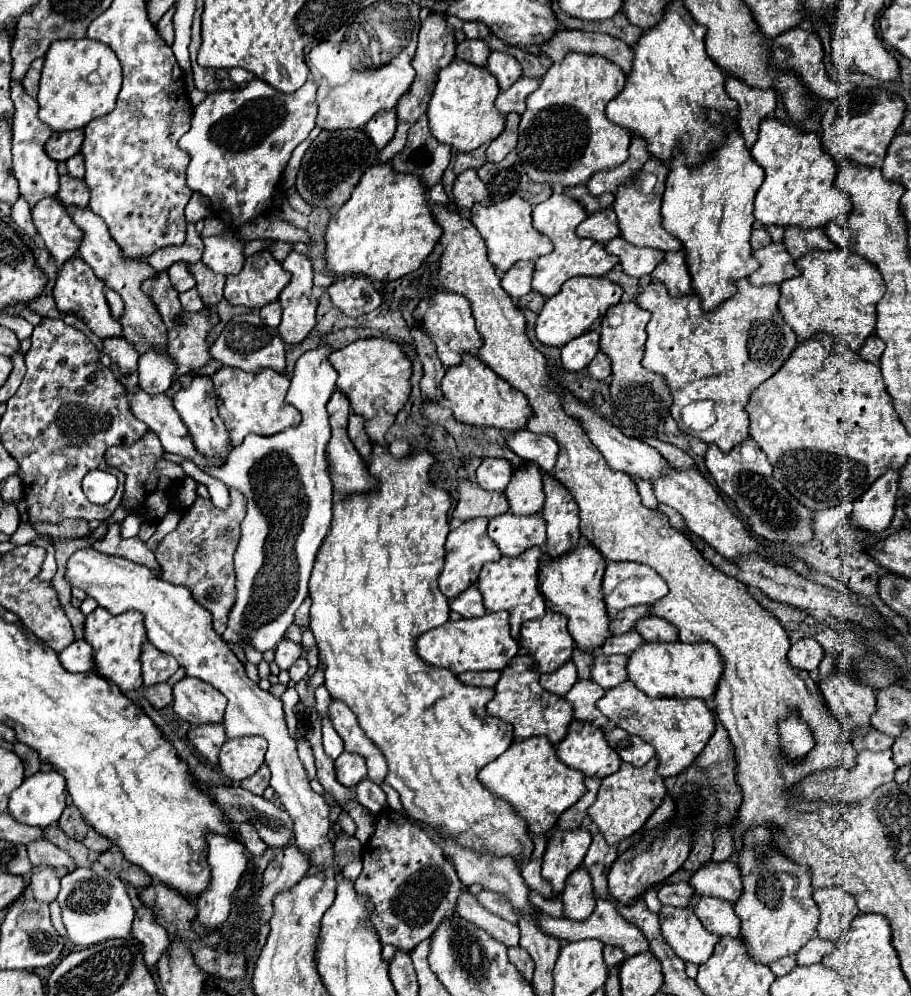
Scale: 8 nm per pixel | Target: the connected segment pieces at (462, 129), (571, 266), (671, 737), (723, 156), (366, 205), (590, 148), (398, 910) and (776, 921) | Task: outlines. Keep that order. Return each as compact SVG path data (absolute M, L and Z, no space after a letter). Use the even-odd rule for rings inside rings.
M453 59L439 71L439 81L427 109L429 129L435 139L457 151L473 151L479 145L491 143L505 127L505 115L495 109L497 93L497 79L485 67L477 67L463 59Z
M553 193L547 201L539 203L533 209L533 225L543 235L547 235L551 239L551 243L555 245L553 253L543 255L535 261L533 289L539 291L541 295L545 295L545 297L555 295L569 277L577 277L577 275L599 277L599 275L605 275L607 271L611 271L619 263L619 259L615 255L609 255L603 245L595 243L593 239L583 239L575 233L577 225L583 223L585 217L587 217L587 211L583 209L583 205L565 193Z
M625 681L615 689L609 689L603 695L603 699L599 699L599 711L603 711L603 715L609 717L609 721L619 725L627 733L639 735L641 739L655 747L655 757L659 759L657 775L661 777L675 777L683 769L687 769L715 733L715 715L705 705L705 701L701 699L683 701L671 697L651 699L641 689L637 689L633 681ZM623 711L631 711L631 715ZM633 719L637 719L637 725L633 725Z
M711 111L709 119L713 123L723 121L729 129L727 143L695 169L687 169L685 155L681 151L677 151L671 161L661 217L663 227L683 243L685 253L665 253L663 263L659 263L659 267L651 273L651 281L663 283L671 297L689 295L693 287L693 293L701 299L703 311L713 311L733 297L737 291L735 281L749 277L755 269L759 269L759 261L753 257L751 249L751 231L755 221L753 199L765 175L755 159L751 159L751 153L747 151L743 137L737 135L733 121L717 111Z
M379 163L363 173L351 199L331 217L327 227L327 267L335 275L365 275L373 281L393 281L421 267L441 237L427 203L427 187L419 175L397 173L391 163Z
M573 51L567 53L561 63L555 63L545 73L539 89L529 95L527 111L521 115L517 155L523 161L527 175L531 175L535 183L575 187L579 183L587 183L599 171L609 171L625 163L629 157L631 133L623 131L623 127L615 127L615 123L611 123L605 115L605 105L615 99L615 95L619 95L623 87L625 73L599 55L583 55Z
M387 809L377 815L377 831L363 847L363 871L355 881L355 891L365 895L373 911L367 925L375 929L379 941L395 945L399 951L413 951L423 939L431 937L437 923L457 909L463 883L453 863L423 827L407 821L399 811Z
M757 827L745 835L743 849L739 851L739 869L743 879L743 895L735 903L735 913L741 919L741 941L747 947L747 955L763 965L771 965L773 961L779 961L781 957L795 955L809 939L815 937L817 923L819 923L819 907L811 899L811 875L805 871L803 865L791 863L771 845L771 829Z

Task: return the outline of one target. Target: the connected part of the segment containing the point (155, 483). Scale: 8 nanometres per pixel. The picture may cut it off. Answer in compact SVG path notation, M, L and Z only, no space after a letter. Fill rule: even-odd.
M147 433L141 441L137 441L131 447L109 447L107 451L107 465L117 467L127 475L125 481L125 495L123 495L123 507L129 511L135 511L137 505L143 505L143 515L147 519L163 519L171 505L171 485L185 477L183 469L177 463L163 459L163 447L159 443L159 437L155 433ZM165 477L169 479L165 483Z

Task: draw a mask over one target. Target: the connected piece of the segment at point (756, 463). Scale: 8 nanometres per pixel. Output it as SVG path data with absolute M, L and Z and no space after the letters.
M747 438L729 455L723 455L723 451L709 445L705 465L713 475L719 491L735 501L737 509L747 517L747 523L757 537L763 537L769 543L787 545L807 545L813 539L813 511L801 505L773 477L769 459L753 439Z

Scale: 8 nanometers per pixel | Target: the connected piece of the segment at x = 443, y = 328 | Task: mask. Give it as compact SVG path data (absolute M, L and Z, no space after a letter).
M441 291L441 293L421 301L417 305L417 309L413 311L413 319L427 331L427 335L431 335L433 343L437 345L437 355L445 369L459 365L463 353L477 355L479 347L483 345L483 339L475 329L475 319L471 315L471 307L469 307L467 299L459 293Z

